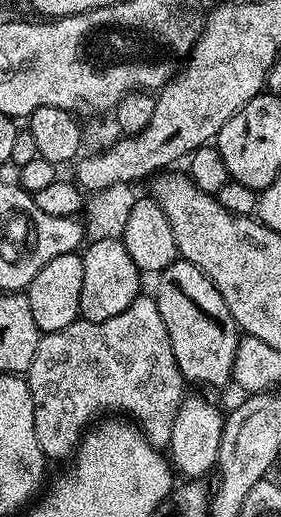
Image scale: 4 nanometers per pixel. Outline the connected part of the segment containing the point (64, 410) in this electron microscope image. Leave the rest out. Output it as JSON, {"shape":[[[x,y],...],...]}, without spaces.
{"shape":[[[150,293],[139,294],[124,313],[116,313],[116,317],[108,317],[108,321],[93,323],[79,317],[64,329],[45,332],[36,345],[36,357],[32,357],[28,382],[34,402],[36,441],[40,441],[40,449],[50,461],[69,460],[91,424],[107,413],[121,413],[137,421],[152,446],[169,448],[172,421],[176,421],[176,413],[184,398],[184,380],[172,353],[172,341]]]}

